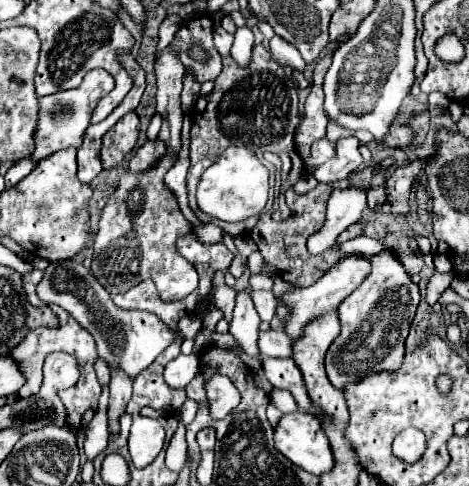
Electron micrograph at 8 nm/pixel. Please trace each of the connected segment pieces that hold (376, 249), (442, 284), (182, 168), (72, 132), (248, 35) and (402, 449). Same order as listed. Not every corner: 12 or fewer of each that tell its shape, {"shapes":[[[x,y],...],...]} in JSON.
{"shapes":[[[360,236],[339,245],[345,253],[378,254],[384,245],[374,238]],[[433,273],[427,283],[427,301],[439,301],[449,287],[451,273]],[[191,114],[182,125],[177,163],[164,182],[175,193],[181,212],[193,227],[201,227],[189,209],[186,175],[190,166]],[[103,69],[77,89],[39,99],[35,149],[41,161],[79,149],[101,97],[113,89]],[[249,27],[237,29],[231,55],[239,65],[247,65],[253,49]],[[407,431],[393,441],[395,455],[405,461],[417,461],[425,443],[409,441]]]}

